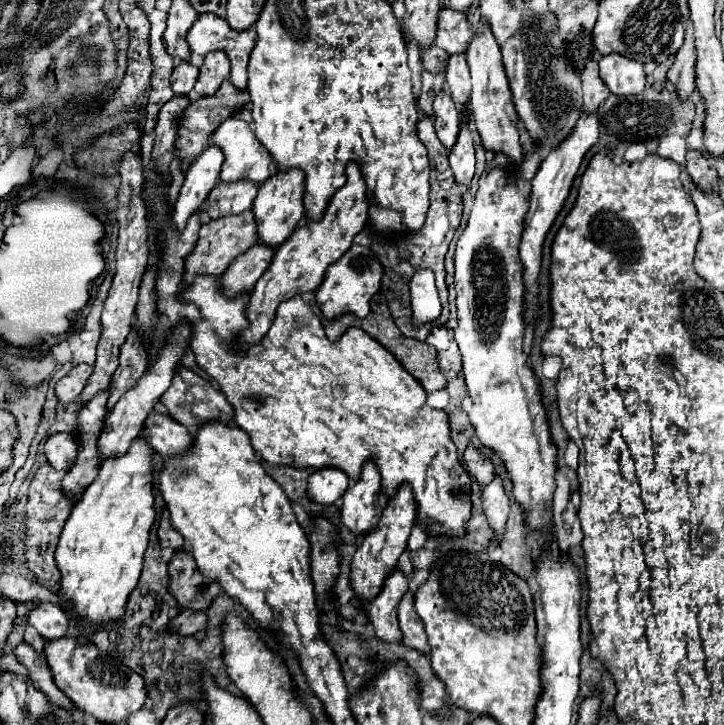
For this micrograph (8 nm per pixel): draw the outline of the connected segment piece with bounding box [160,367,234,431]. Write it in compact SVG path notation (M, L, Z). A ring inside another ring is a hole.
M186 367L176 369L172 385L166 389L166 393L162 395L160 401L168 409L170 417L174 417L184 427L192 427L192 431L204 423L210 423L210 421L220 421L220 423L232 423L234 421L234 409L226 401L226 395L222 391L216 391L210 381L202 379L200 375L196 375L194 371L186 369Z

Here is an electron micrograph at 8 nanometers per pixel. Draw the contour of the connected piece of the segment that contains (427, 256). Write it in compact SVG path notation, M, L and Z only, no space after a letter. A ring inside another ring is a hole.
M422 117L418 121L418 133L422 143L428 149L428 159L430 159L430 209L428 209L428 217L426 223L420 231L416 233L406 233L400 237L394 237L390 243L382 243L374 233L370 233L372 237L372 251L376 253L378 261L384 267L384 277L382 277L382 287L380 291L384 293L388 307L392 311L392 317L398 325L398 329L404 333L404 337L412 337L418 341L426 341L426 337L430 335L430 325L420 327L420 329L412 329L410 327L410 291L408 291L408 283L412 279L412 275L420 269L432 269L436 275L436 287L440 293L440 301L442 301L442 317L440 323L448 321L448 287L446 287L446 269L444 269L444 257L448 251L448 245L456 233L456 229L460 227L460 219L462 219L462 191L460 185L454 181L454 175L450 171L448 165L448 149L440 143L440 139L436 137L434 125L430 117Z

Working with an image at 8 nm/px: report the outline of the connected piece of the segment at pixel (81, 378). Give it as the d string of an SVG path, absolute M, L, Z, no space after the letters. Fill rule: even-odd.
M78 365L76 369L72 369L66 377L62 377L58 383L56 383L56 397L62 401L62 403L72 403L78 399L78 395L82 393L84 385L86 385L86 379L90 377L92 373L92 367L90 365Z

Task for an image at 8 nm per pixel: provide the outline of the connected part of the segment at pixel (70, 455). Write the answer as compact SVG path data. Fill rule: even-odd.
M56 433L46 441L44 449L52 467L70 469L78 455L78 441L74 433Z

